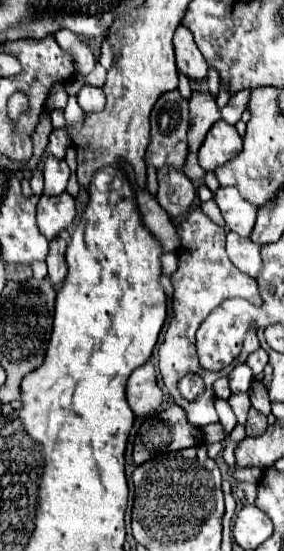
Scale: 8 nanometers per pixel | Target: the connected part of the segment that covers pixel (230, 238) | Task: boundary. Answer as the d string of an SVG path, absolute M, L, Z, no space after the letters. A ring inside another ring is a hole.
M227 233L227 255L229 259L233 259L235 267L243 273L247 273L249 277L257 279L257 275L261 273L261 247L257 243L253 243L251 239L239 237L237 233Z

